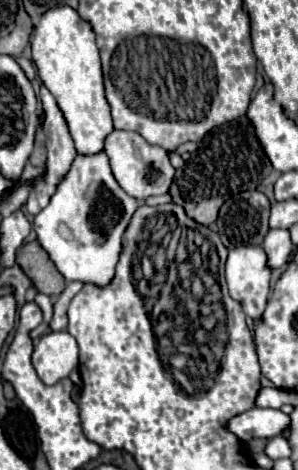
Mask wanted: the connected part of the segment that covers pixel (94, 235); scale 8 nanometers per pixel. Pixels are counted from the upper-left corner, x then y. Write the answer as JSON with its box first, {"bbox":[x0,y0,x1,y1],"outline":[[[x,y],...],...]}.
{"bbox":[34,152,138,286],"outline":[[[104,152],[94,156],[76,156],[50,204],[36,214],[34,230],[38,234],[38,242],[68,282],[78,280],[84,284],[92,282],[106,286],[114,278],[114,268],[122,250],[120,236],[128,228],[138,204],[138,200],[118,186]]]}

